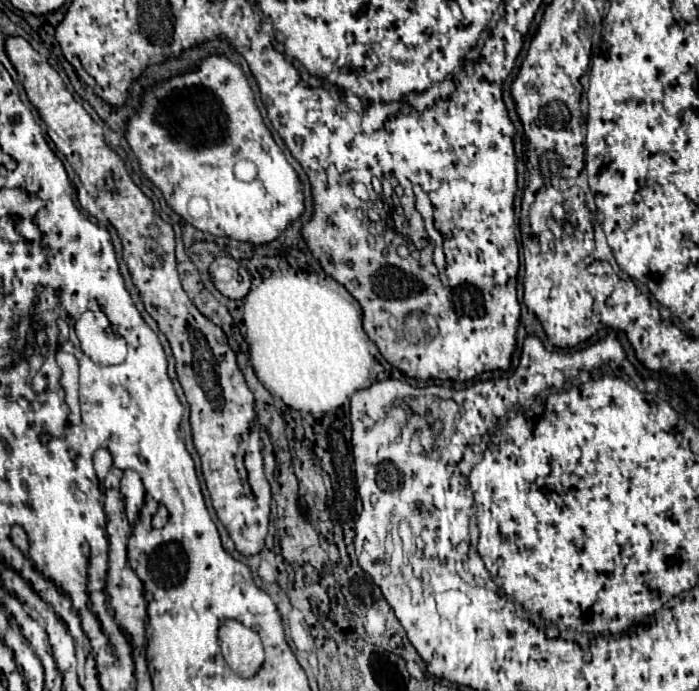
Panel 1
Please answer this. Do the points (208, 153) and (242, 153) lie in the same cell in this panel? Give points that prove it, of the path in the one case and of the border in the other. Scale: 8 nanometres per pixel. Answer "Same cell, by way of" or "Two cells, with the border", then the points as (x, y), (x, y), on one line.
Same cell, by way of (225, 158)

